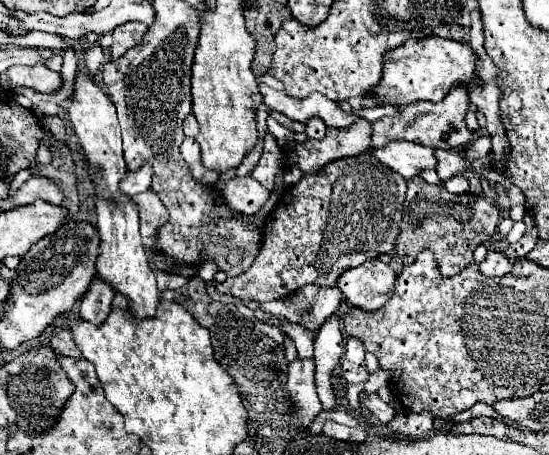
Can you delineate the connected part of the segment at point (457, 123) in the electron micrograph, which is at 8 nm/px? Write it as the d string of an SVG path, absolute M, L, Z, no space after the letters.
M452 89L448 97L444 97L438 103L428 103L428 101L418 101L410 103L406 107L400 107L400 115L396 117L382 117L380 121L374 123L372 131L372 147L382 147L390 141L412 141L424 147L432 149L460 149L470 145L474 141L474 133L466 127L464 117L468 113L468 89Z

